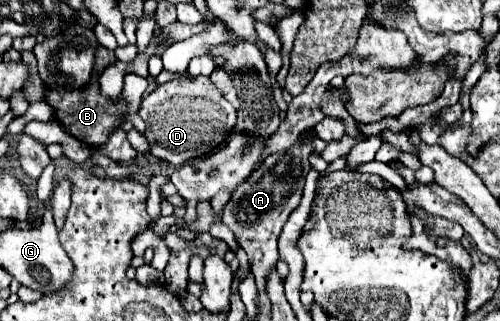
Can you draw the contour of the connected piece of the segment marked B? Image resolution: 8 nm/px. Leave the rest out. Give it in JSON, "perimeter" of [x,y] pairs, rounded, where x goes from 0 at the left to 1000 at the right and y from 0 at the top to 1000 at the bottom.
{"perimeter":[[[200,150],[192,162],[192,218],[188,218],[184,255],[176,255],[176,268],[168,268],[160,280],[140,280],[136,293],[116,293],[112,280],[96,280],[88,268],[88,312],[104,330],[108,361],[124,386],[128,411],[148,424],[152,436],[160,436],[164,449],[172,449],[180,461],[196,461],[196,455],[212,449],[220,417],[228,417],[240,399],[240,386],[248,380],[248,361],[252,361],[252,330],[244,318],[244,293],[236,305],[212,305],[200,293],[200,268],[196,268],[200,231],[228,193],[232,193],[228,162],[216,150]]]}

